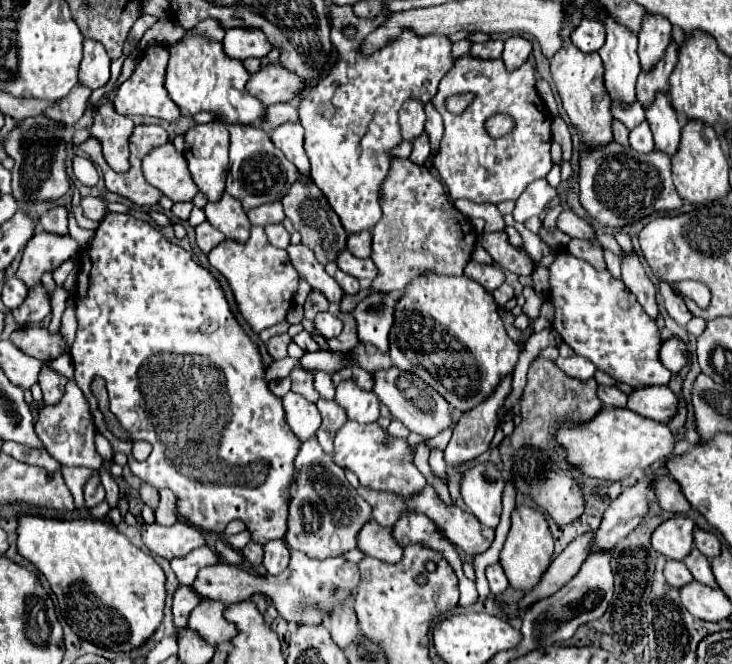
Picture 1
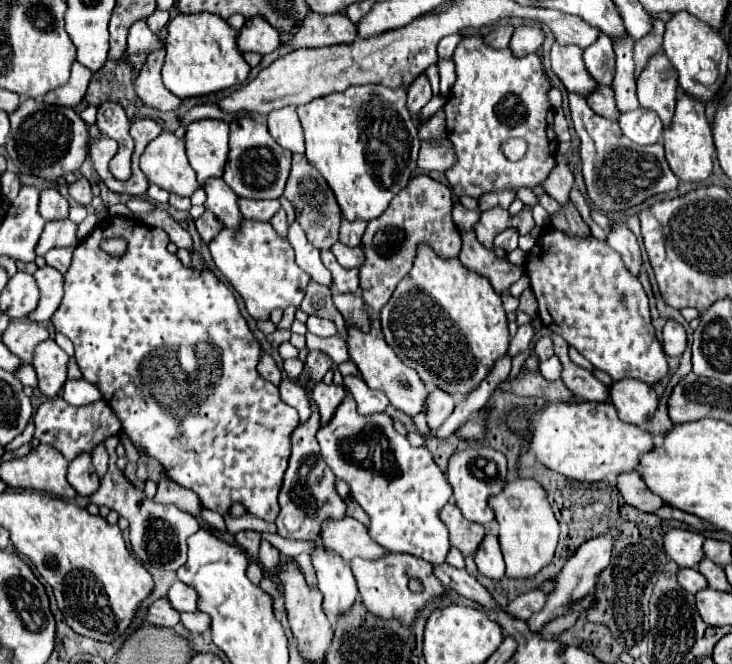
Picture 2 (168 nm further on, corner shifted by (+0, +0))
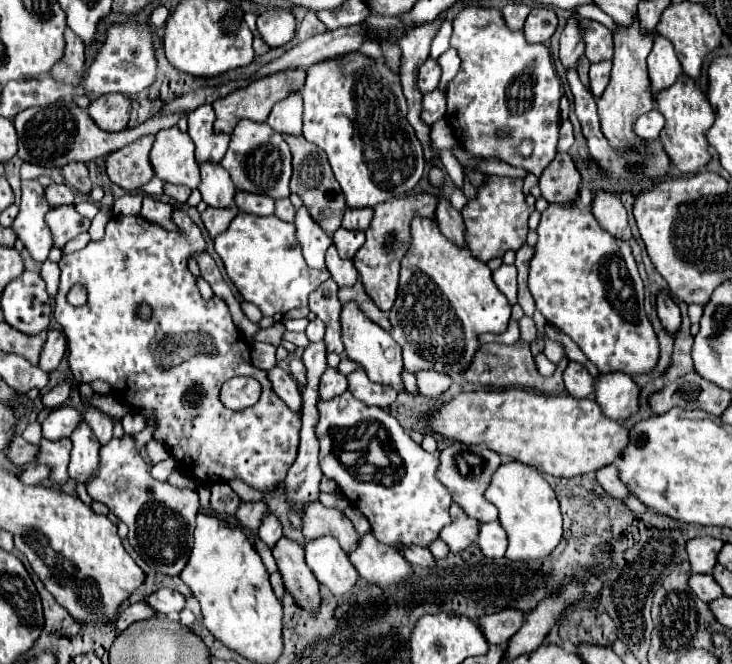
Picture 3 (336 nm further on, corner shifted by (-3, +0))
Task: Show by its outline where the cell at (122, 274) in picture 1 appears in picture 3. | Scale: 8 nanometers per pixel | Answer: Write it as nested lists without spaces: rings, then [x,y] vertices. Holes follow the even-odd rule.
[[[173,207],[173,223],[181,227],[183,233],[167,231],[153,221],[145,221],[143,217],[113,215],[101,241],[91,241],[81,251],[63,255],[59,261],[61,283],[55,297],[53,315],[69,339],[67,359],[71,373],[79,383],[91,383],[95,379],[107,381],[113,387],[111,395],[117,401],[125,403],[127,407],[137,407],[147,419],[153,415],[157,423],[155,439],[163,441],[171,449],[171,455],[177,461],[177,471],[201,483],[229,481],[239,477],[259,491],[271,489],[285,479],[285,473],[297,457],[301,417],[273,393],[267,373],[251,365],[251,347],[233,325],[227,305],[219,297],[213,297],[211,301],[201,299],[197,281],[188,269],[188,261],[193,255],[206,249],[201,229],[185,211],[177,207]],[[73,283],[83,283],[87,287],[87,305],[73,307],[67,303],[65,295]],[[143,301],[153,305],[153,317],[149,321],[141,321],[135,315],[137,305]],[[237,375],[257,379],[263,391],[253,407],[231,411],[221,405],[219,389],[227,379]],[[191,385],[199,385],[203,397],[197,401],[197,405],[185,407],[183,395]]]

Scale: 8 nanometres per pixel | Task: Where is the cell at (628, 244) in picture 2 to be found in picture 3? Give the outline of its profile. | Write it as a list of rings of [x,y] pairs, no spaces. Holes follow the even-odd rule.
[[[597,189],[593,195],[591,211],[597,221],[613,235],[623,239],[623,229],[627,229],[627,211],[617,193]]]

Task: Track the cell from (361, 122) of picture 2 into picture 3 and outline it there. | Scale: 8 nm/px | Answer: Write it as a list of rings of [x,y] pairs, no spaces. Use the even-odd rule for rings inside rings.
[[[349,53],[307,69],[303,85],[303,137],[319,145],[331,163],[349,207],[375,207],[411,191],[423,177],[423,147],[407,121],[399,75],[383,61]]]

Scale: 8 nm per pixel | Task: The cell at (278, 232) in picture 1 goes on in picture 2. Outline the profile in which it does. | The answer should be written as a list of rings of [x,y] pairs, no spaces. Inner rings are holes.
[[[280,209],[272,219],[270,219],[270,225],[274,227],[274,231],[282,237],[282,239],[286,239],[286,233],[288,233],[288,223],[286,223],[286,213],[284,213],[284,209]]]

